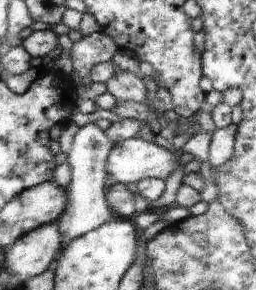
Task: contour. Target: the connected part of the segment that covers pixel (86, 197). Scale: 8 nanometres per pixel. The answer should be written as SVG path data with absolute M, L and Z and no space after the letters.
M95 123L87 124L78 129L70 147L70 153L67 154L67 163L70 165L71 180L65 190L66 207L58 219L58 227L62 231L62 237L65 243L71 239L76 239L97 227L100 227L106 221L110 221L111 211L105 198L104 180L106 179L106 161L114 145L120 141L112 141L106 137L100 127Z

